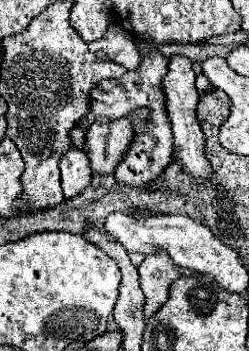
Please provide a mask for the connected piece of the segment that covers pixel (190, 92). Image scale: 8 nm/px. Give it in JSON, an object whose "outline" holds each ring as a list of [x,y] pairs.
{"outline":[[[182,54],[170,56],[168,74],[162,80],[162,92],[166,96],[166,116],[170,120],[170,128],[174,136],[174,158],[180,162],[182,172],[196,178],[212,178],[212,166],[206,158],[206,138],[196,118],[196,104],[200,94],[194,86],[194,78],[196,74],[192,70],[192,62],[186,56]]]}

